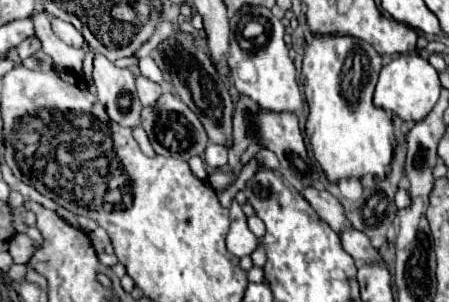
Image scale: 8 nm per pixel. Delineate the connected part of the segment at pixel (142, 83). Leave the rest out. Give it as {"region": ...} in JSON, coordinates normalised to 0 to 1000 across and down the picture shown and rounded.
{"region":[[[303,252],[303,298],[307,298],[307,325],[316,338],[316,351],[330,351],[330,344],[343,344],[356,311],[361,311],[361,285],[330,265],[325,252]]]}

